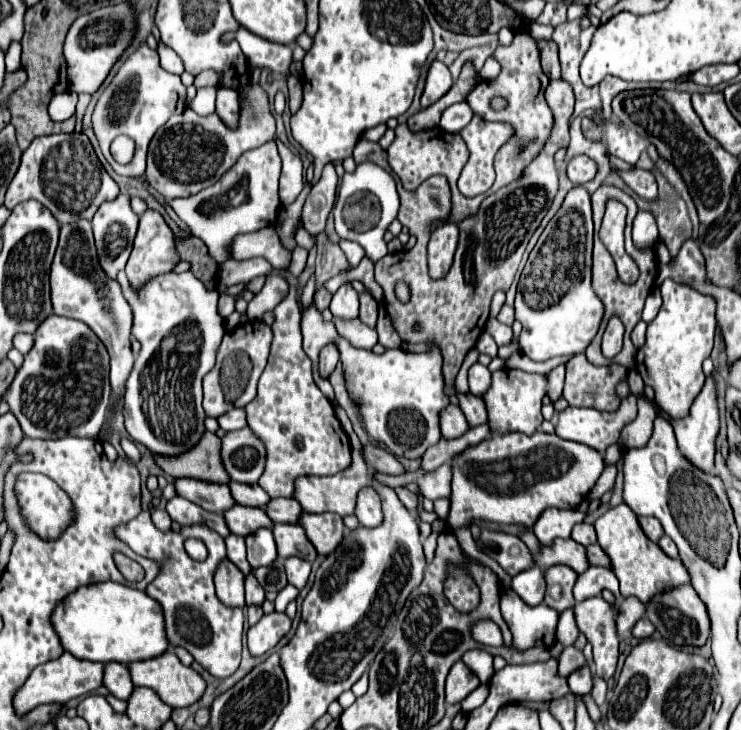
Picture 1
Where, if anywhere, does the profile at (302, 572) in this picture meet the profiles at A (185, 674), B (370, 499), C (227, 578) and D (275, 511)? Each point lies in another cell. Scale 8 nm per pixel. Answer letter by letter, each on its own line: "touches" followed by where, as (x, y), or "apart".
A: apart
B: apart
C: apart
D: apart

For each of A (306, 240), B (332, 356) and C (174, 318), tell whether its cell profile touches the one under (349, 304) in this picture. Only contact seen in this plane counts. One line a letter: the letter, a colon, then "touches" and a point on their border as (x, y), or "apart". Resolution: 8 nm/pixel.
A: apart
B: apart
C: apart

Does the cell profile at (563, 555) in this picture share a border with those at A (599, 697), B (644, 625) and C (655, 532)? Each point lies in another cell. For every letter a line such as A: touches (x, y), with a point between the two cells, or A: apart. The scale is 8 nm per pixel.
A: apart
B: apart
C: apart

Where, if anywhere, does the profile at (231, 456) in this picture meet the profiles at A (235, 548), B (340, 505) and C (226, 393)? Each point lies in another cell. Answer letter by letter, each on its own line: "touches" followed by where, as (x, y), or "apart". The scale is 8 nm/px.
A: apart
B: apart
C: apart

